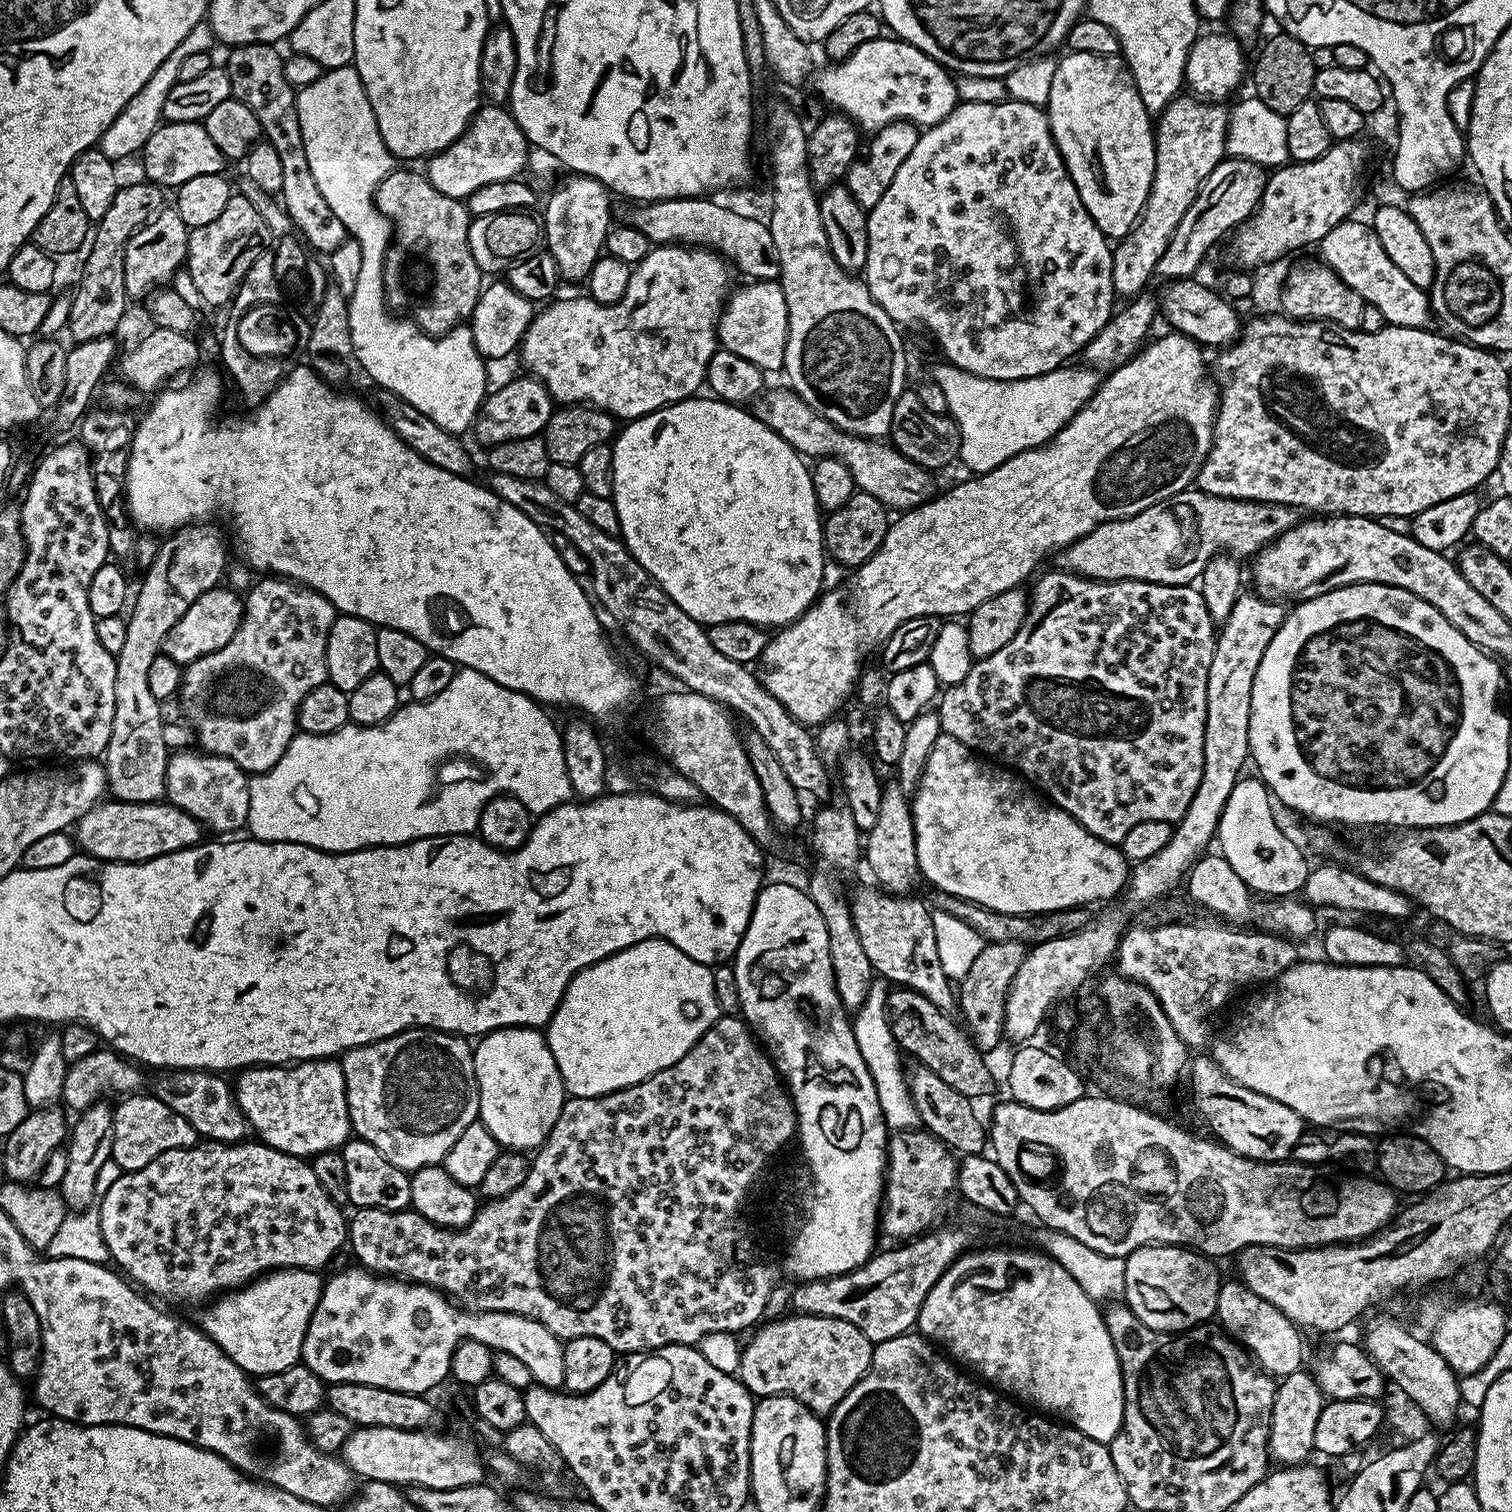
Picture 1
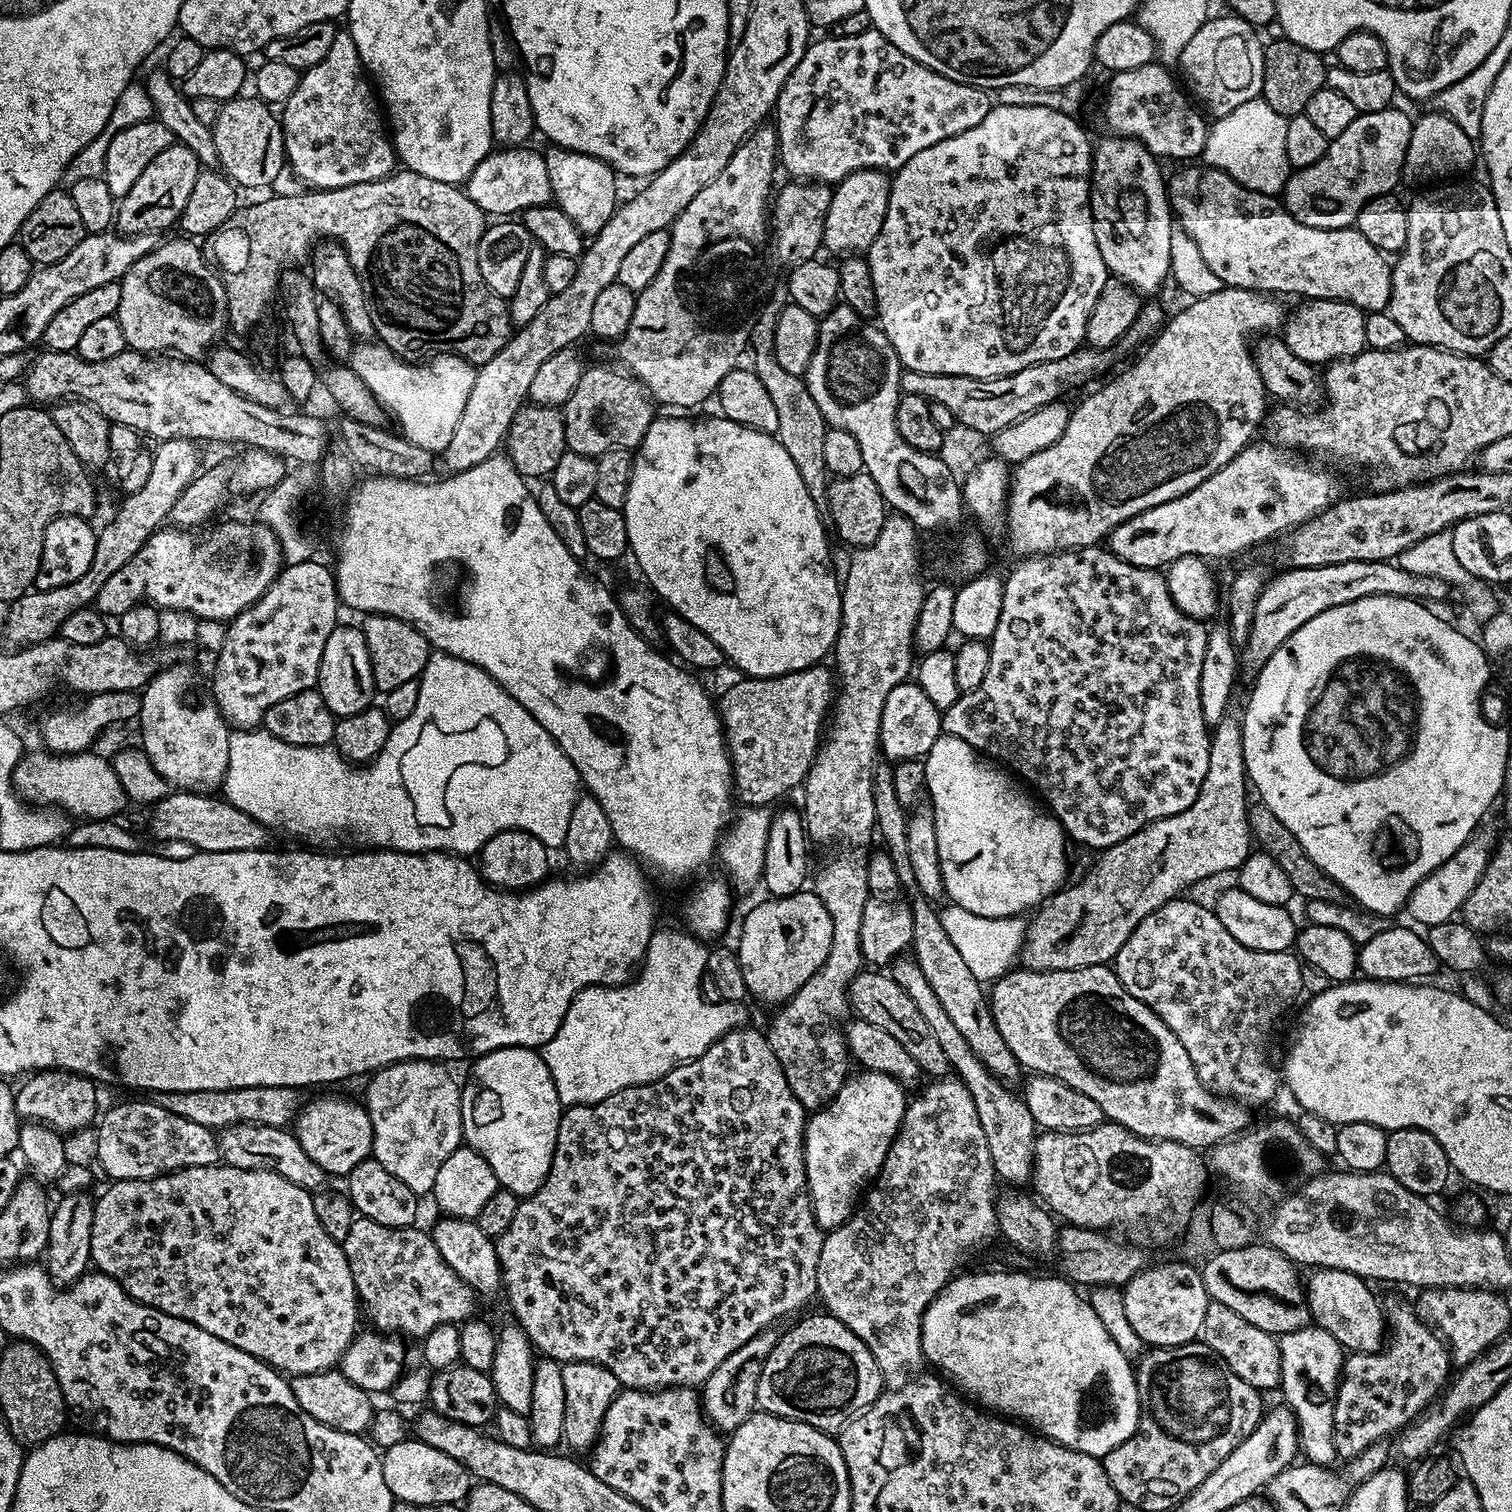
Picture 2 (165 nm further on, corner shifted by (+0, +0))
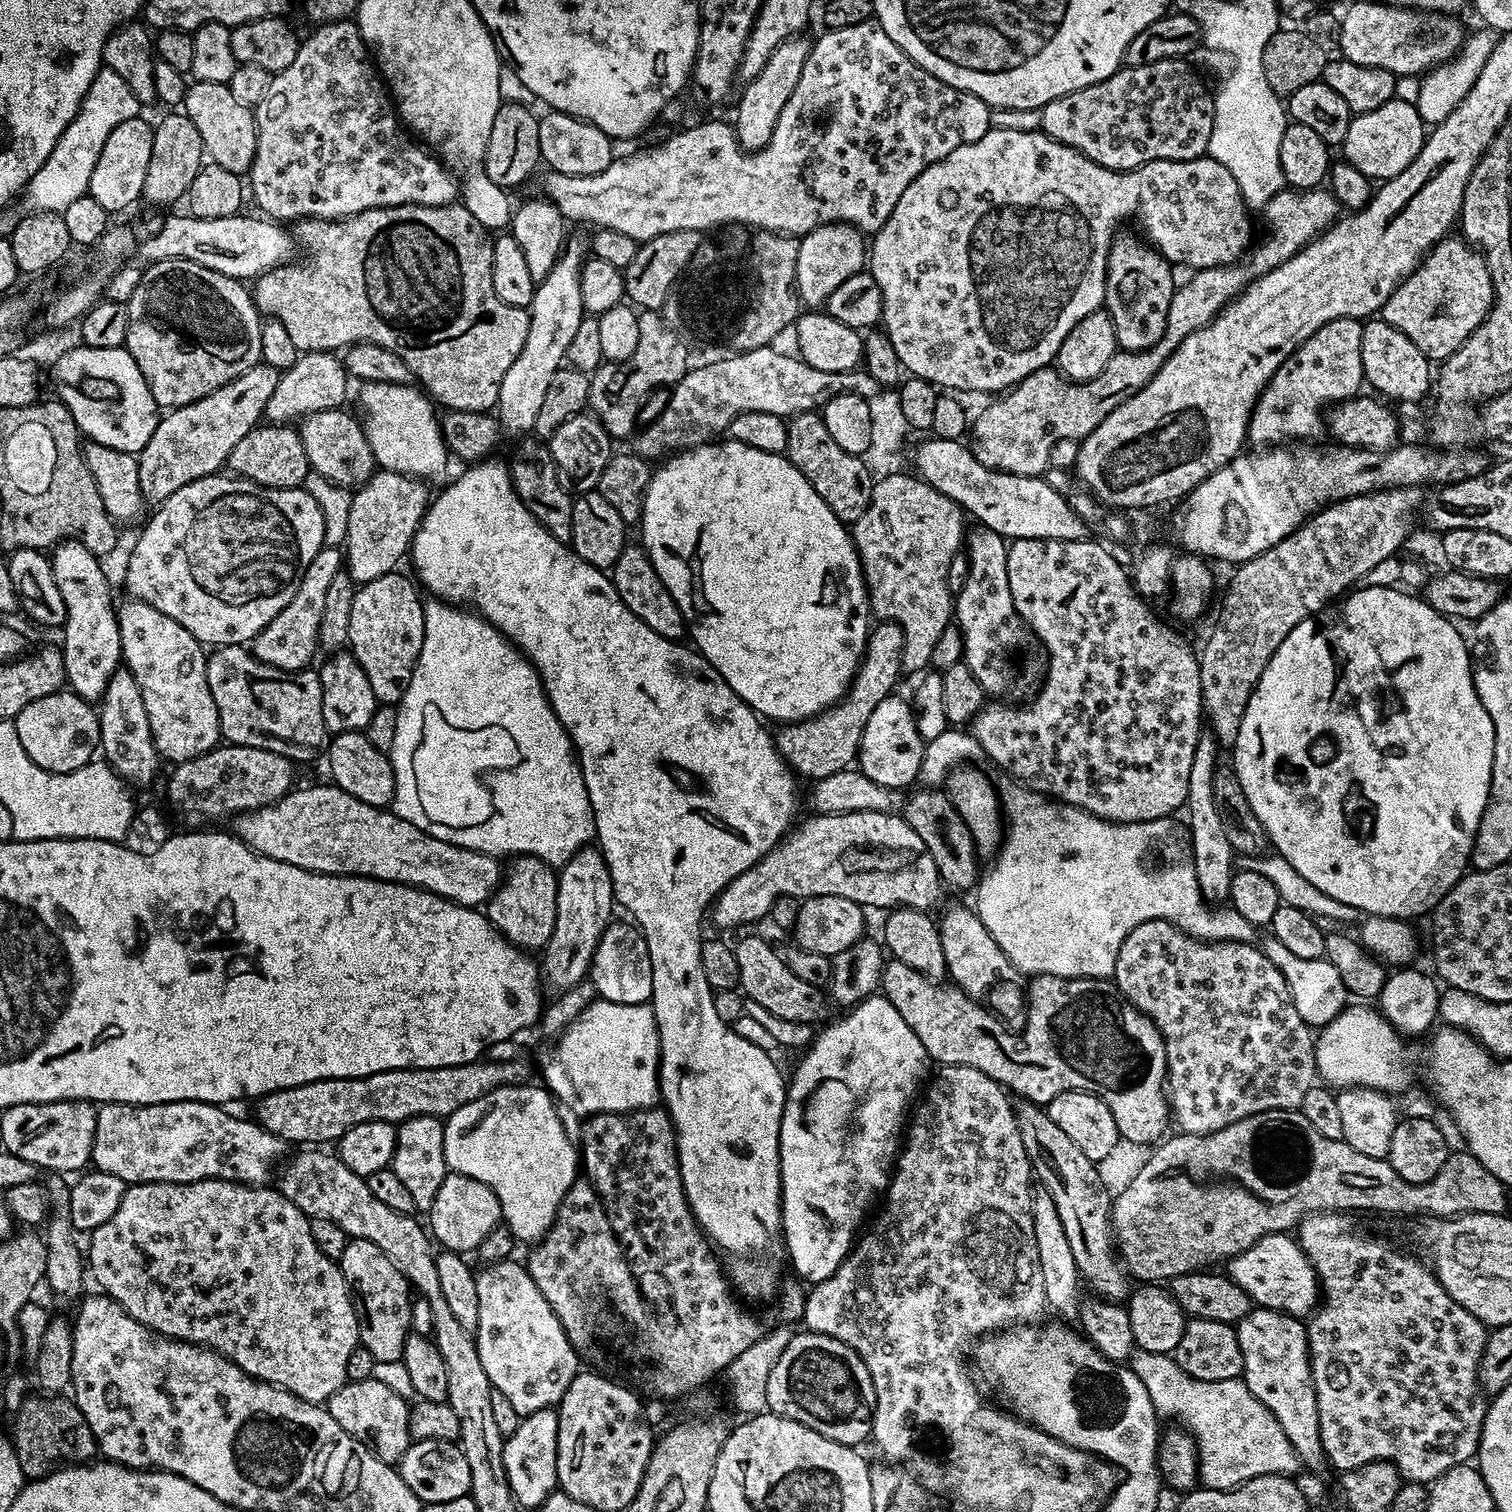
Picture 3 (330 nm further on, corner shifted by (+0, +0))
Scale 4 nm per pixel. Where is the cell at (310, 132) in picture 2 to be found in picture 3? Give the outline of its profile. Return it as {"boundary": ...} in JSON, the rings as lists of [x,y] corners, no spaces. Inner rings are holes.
{"boundary":[[[346,19],[330,20],[313,28],[316,29],[308,37],[305,35],[301,39],[300,49],[298,55],[294,57],[294,62],[290,62],[290,66],[286,66],[286,70],[277,72],[271,77],[268,95],[262,98],[254,107],[256,113],[256,153],[254,154],[252,167],[246,173],[246,180],[250,185],[251,199],[253,196],[256,199],[257,206],[261,208],[259,211],[265,217],[277,222],[295,222],[307,219],[344,220],[347,216],[362,214],[371,208],[389,208],[390,206],[402,206],[403,204],[442,206],[443,204],[453,203],[458,196],[457,177],[445,168],[443,163],[431,151],[421,147],[402,127],[401,121],[397,119],[398,113],[394,107],[394,101],[375,63],[370,59],[370,49],[360,37],[360,27],[351,19]]]}

